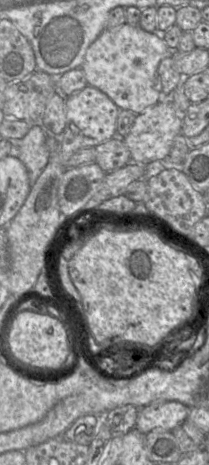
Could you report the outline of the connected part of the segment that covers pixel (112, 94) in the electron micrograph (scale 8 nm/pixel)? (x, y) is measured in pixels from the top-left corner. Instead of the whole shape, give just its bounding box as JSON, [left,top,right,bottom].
[81,23,173,115]

